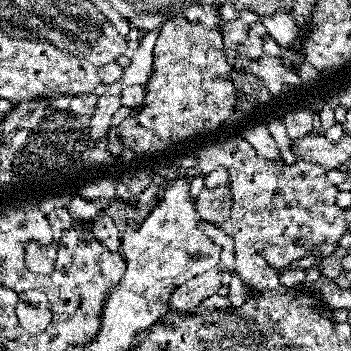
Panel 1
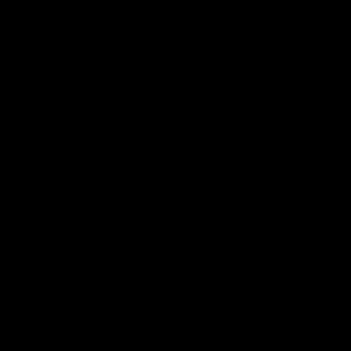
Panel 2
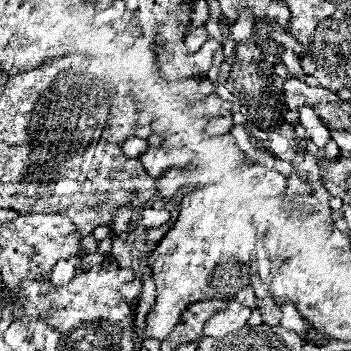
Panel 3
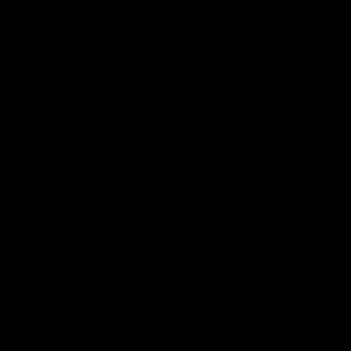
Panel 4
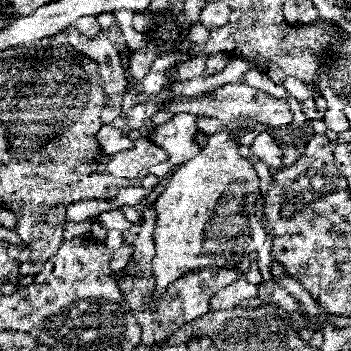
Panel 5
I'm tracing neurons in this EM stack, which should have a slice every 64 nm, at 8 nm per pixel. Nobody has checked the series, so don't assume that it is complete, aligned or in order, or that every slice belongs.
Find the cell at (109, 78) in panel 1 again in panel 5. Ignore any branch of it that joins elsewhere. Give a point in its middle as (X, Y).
(88, 26)

